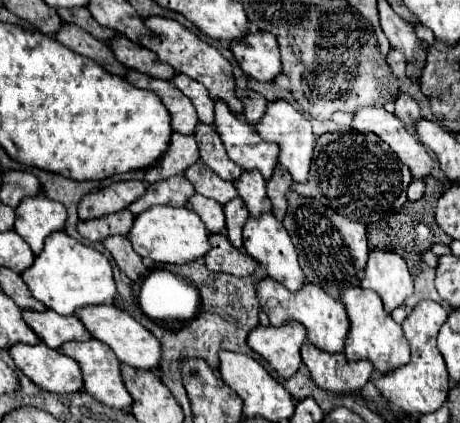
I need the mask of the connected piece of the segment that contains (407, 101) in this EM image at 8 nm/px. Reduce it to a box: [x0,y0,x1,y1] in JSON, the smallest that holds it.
[395,91,421,133]

